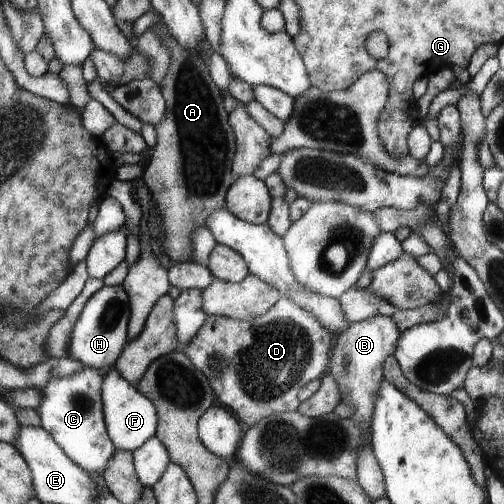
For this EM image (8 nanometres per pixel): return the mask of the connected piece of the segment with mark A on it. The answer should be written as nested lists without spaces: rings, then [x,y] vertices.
[[[158,19],[151,26],[153,32],[161,37],[162,45],[170,54],[166,75],[162,78],[162,94],[166,98],[167,113],[155,126],[157,144],[153,147],[149,162],[143,170],[142,178],[157,202],[161,224],[163,225],[163,246],[172,263],[191,260],[191,233],[197,227],[205,226],[207,217],[226,204],[227,193],[235,183],[232,168],[238,144],[230,124],[230,114],[223,105],[223,96],[209,74],[210,62],[198,51],[186,49],[176,41],[167,24]]]

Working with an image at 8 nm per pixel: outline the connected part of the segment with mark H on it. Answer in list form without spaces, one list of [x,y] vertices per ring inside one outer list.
[[[104,286],[86,304],[78,318],[69,345],[69,359],[82,362],[86,367],[112,368],[127,345],[130,326],[130,296],[123,286]]]

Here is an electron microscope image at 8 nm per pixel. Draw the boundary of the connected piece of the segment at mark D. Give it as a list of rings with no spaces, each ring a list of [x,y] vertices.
[[[282,296],[271,311],[253,320],[244,321],[226,316],[208,315],[199,334],[180,350],[186,353],[211,381],[217,402],[232,408],[232,411],[250,427],[273,413],[297,411],[301,404],[298,394],[302,386],[321,378],[326,372],[326,366],[329,366],[330,344],[332,344],[331,330],[325,327],[314,313]]]

